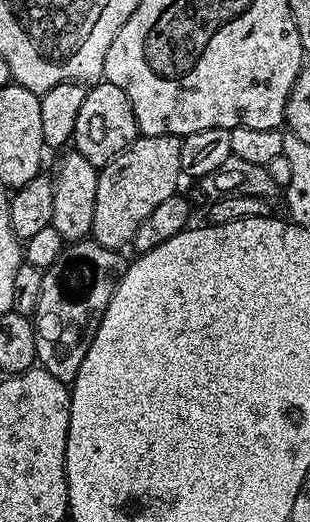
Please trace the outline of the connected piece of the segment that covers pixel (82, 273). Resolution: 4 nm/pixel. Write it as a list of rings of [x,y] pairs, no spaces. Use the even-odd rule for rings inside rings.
[[[86,239],[66,244],[59,259],[55,259],[55,263],[44,270],[43,288],[39,290],[39,307],[35,307],[31,320],[35,331],[37,365],[55,375],[55,379],[72,383],[79,375],[79,367],[83,367],[83,355],[87,355],[87,347],[91,347],[95,331],[107,311],[107,303],[111,303],[111,295],[115,295],[118,280],[125,274],[127,261],[121,256],[118,250],[105,249],[99,242]]]

